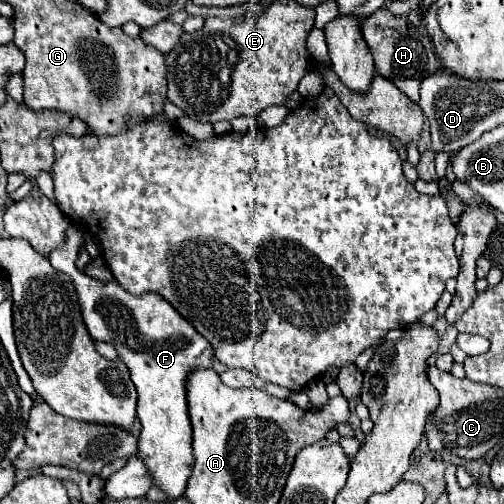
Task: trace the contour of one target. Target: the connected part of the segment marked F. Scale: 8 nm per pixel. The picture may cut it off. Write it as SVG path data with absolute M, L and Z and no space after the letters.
M76 228L67 230L65 248L56 248L50 253L48 259L56 270L69 274L75 282L79 292L79 304L83 310L83 320L87 324L89 334L97 342L109 342L119 352L119 358L131 372L131 380L139 394L137 416L141 420L141 434L139 434L139 454L141 460L147 464L149 472L157 486L161 486L169 500L179 498L185 492L185 484L191 476L193 468L193 452L191 452L191 418L187 414L187 376L197 368L213 368L213 350L211 344L159 294L127 294L119 282L99 282L97 278L87 278L76 267L79 251L84 247L84 232Z

